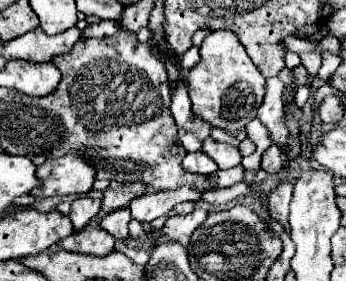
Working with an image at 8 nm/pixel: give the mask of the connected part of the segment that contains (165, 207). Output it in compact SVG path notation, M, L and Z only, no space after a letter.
M181 186L177 190L169 190L169 192L147 192L135 200L131 200L129 208L131 208L131 216L139 222L153 222L159 216L165 216L169 210L175 208L175 204L179 202L197 202L199 200L199 192L189 188L189 186Z

